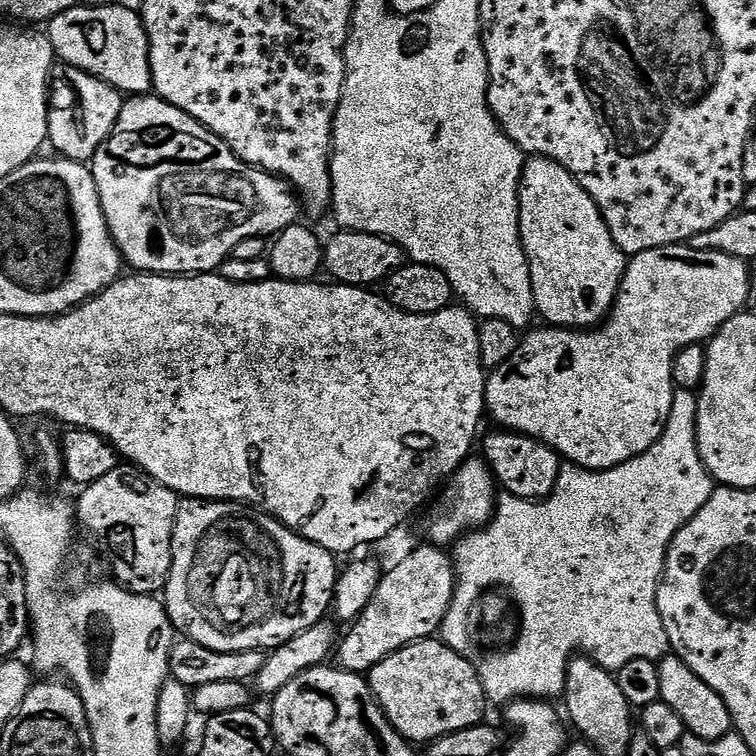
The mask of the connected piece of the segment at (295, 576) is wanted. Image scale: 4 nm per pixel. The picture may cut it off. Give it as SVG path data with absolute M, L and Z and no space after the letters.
M180 500L172 535L172 565L162 593L168 621L181 637L219 652L271 650L329 615L336 595L337 557L252 506L230 500Z

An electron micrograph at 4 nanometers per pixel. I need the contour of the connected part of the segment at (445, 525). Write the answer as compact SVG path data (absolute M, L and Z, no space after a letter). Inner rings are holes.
M483 459L465 460L459 470L448 477L442 491L435 497L436 505L434 500L431 507L427 509L427 512L429 511L428 536L432 539L429 541L436 546L452 546L468 533L480 531L491 520L497 499L498 488L494 483L492 469L484 463Z

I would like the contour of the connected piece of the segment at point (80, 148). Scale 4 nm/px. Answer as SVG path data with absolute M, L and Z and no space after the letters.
M60 62L50 73L50 107L48 110L48 140L61 157L91 161L92 155L108 139L118 122L126 100L104 80Z

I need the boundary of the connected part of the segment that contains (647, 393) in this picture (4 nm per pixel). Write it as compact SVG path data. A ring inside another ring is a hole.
M687 243L671 244L665 248L651 248L642 254L631 257L627 261L624 277L620 283L620 289L616 295L616 301L608 314L608 319L603 324L589 328L587 330L573 330L570 328L553 328L543 326L537 332L529 331L523 340L510 354L502 366L491 369L484 385L484 402L487 415L492 416L493 425L509 432L519 432L522 436L533 436L535 440L540 440L544 444L550 445L555 452L569 464L576 464L579 468L589 468L595 472L610 470L614 466L622 466L622 462L630 462L630 458L638 458L662 434L666 422L670 418L672 409L672 398L674 395L674 385L672 383L672 367L674 358L686 346L704 344L716 335L722 325L730 318L734 318L745 307L748 300L748 268L749 265L737 256L727 256L725 252L703 252L694 250Z

